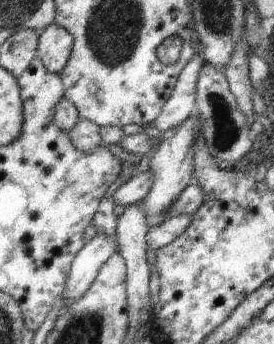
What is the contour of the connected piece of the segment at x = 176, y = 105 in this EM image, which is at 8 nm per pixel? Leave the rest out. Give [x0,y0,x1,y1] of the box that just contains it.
[150,54,203,132]

